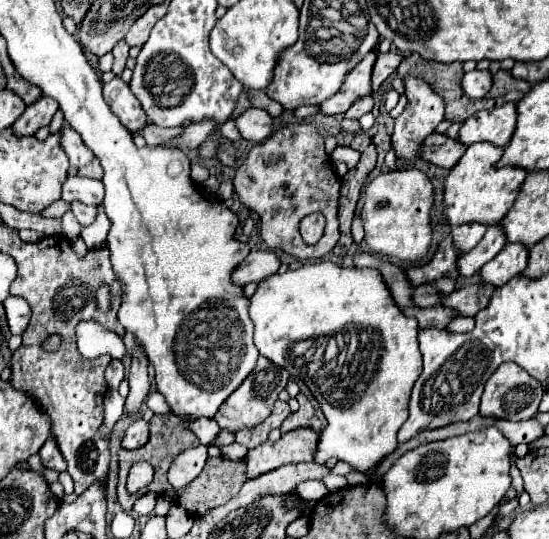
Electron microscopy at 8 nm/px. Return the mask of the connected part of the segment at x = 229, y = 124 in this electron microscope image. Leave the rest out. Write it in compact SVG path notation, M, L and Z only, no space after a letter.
M227 119L227 121L219 127L219 133L232 142L242 139L241 135L239 135L239 131L237 131L237 127L235 127L235 123L233 123L233 119Z

